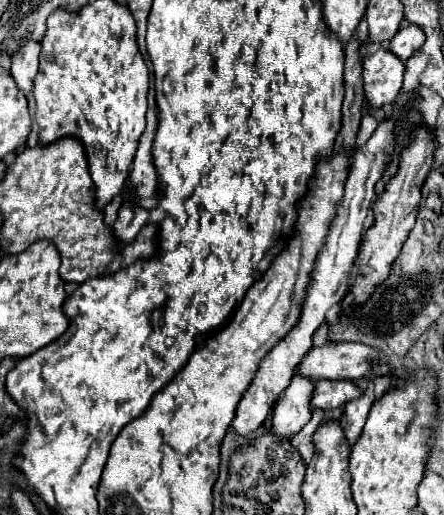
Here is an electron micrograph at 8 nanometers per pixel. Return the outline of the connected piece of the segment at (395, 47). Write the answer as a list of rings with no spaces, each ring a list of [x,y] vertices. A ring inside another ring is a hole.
[[[407,25],[405,29],[397,31],[397,35],[389,41],[389,51],[399,59],[407,61],[423,41],[425,41],[423,31],[417,25]]]

